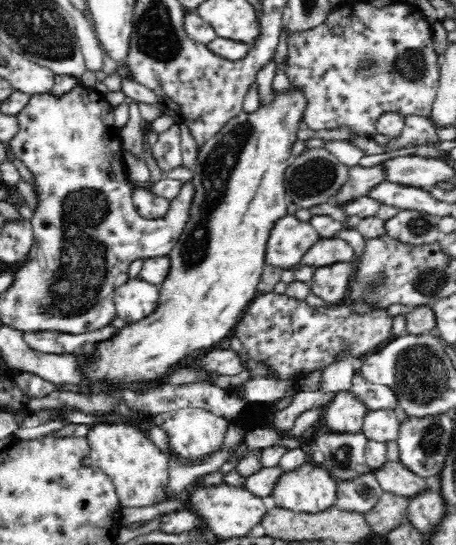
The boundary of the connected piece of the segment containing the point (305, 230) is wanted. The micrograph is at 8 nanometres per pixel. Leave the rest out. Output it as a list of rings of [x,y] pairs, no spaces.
[[[284,216],[273,222],[265,244],[265,265],[290,269],[299,264],[310,246],[322,238],[309,222],[301,222],[295,216]]]

